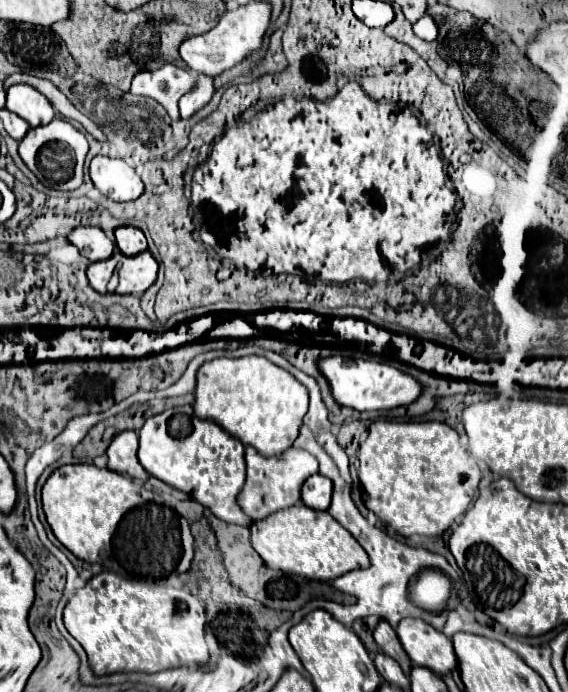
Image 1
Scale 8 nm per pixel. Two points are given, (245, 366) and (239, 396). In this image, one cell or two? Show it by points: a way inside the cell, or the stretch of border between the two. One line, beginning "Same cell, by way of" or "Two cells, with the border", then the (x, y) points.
Same cell, by way of (245, 379)

